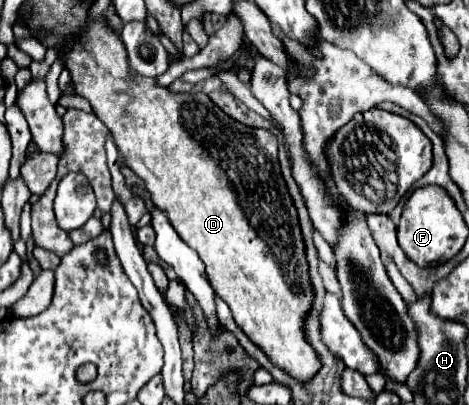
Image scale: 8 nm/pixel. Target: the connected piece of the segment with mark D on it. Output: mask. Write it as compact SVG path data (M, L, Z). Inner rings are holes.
M104 20L94 22L88 26L88 30L80 36L80 40L74 44L72 52L68 54L66 66L70 70L74 88L78 96L84 96L92 108L94 114L108 126L108 130L114 136L114 142L118 146L120 158L124 160L124 164L128 168L132 168L132 172L136 176L140 176L146 184L146 190L150 192L150 198L154 202L154 206L162 208L162 212L166 212L172 228L178 232L178 236L198 252L200 260L206 266L206 276L214 288L214 292L230 306L234 322L238 324L238 328L242 328L246 332L246 336L258 344L258 348L262 348L262 352L266 352L266 356L272 360L272 364L278 364L278 368L286 370L288 376L294 376L294 380L298 382L308 382L312 380L314 374L318 374L318 368L322 368L322 362L318 360L318 354L314 352L314 348L310 346L310 342L306 340L306 316L312 310L314 304L314 288L310 282L310 274L308 274L308 260L306 260L306 246L304 246L304 238L302 238L302 230L300 230L300 222L298 222L298 212L296 206L292 202L292 196L286 188L286 182L282 178L280 172L280 162L278 162L278 138L264 130L264 128L252 128L246 126L242 122L236 122L234 118L230 118L228 114L224 114L212 100L208 94L204 92L184 92L184 94L172 94L166 88L158 88L154 78L142 78L142 76L130 76L128 74L128 58L126 58L126 48L120 40L120 36L116 36Z

